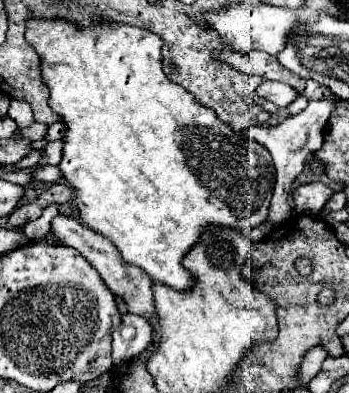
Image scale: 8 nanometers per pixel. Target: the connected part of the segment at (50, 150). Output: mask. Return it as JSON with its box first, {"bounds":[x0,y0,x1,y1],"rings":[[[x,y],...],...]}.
{"bounds":[40,140,64,166],"rings":[[[64,140],[48,142],[48,146],[44,148],[44,150],[46,150],[46,156],[44,156],[44,160],[40,162],[40,166],[42,166],[42,164],[60,164],[60,160],[62,160],[63,144]]]}

